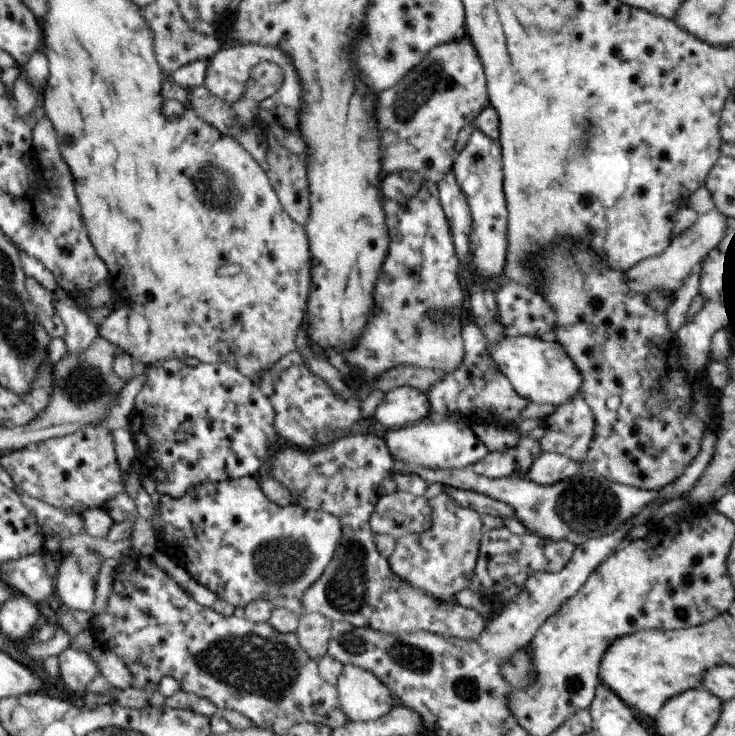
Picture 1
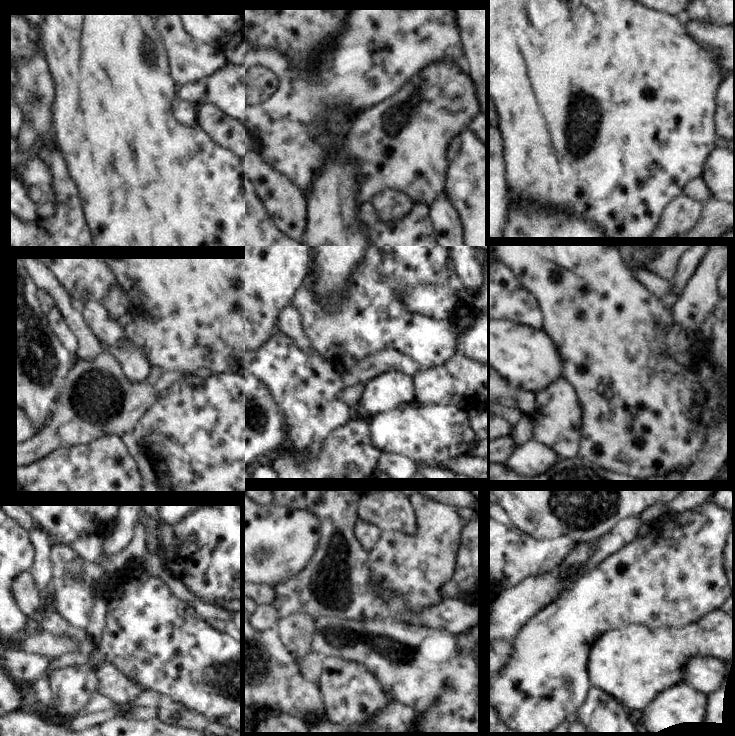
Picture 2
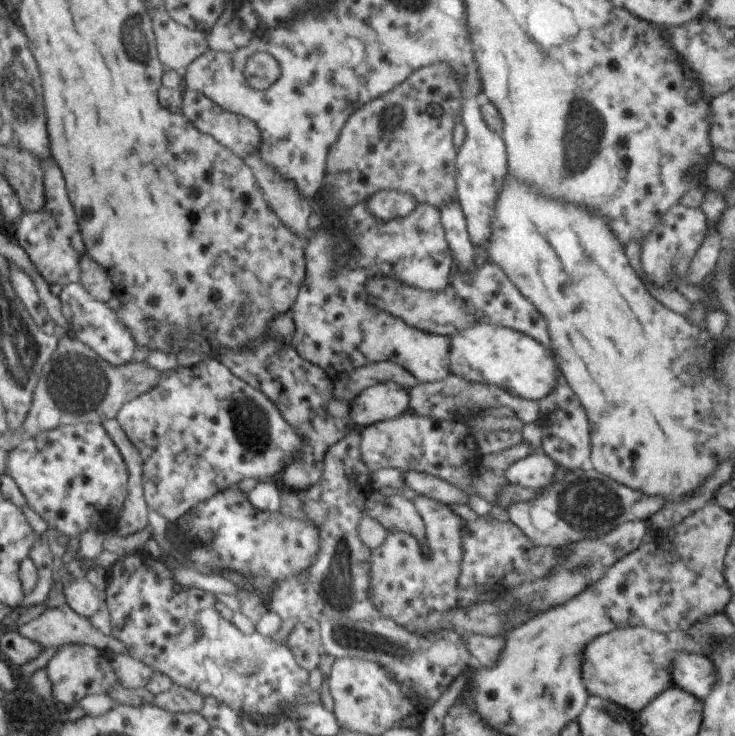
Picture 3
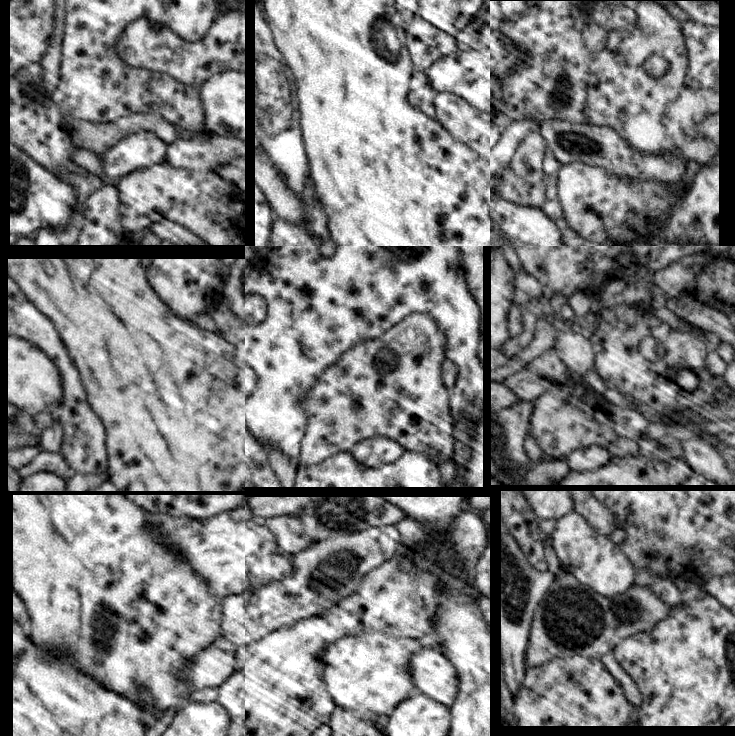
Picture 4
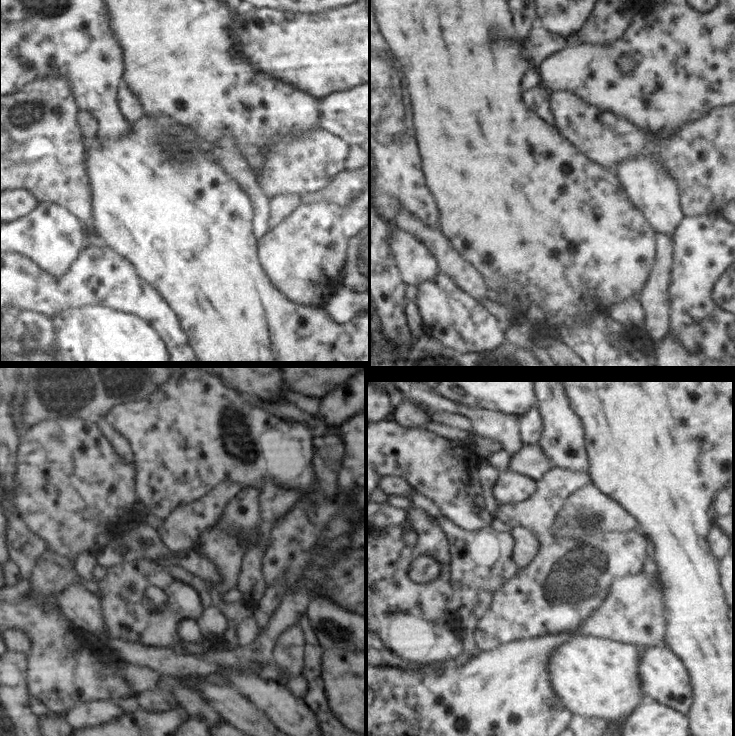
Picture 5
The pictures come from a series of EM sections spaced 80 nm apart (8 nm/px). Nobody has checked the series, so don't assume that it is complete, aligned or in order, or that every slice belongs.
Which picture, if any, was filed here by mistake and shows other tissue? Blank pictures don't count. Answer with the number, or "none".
none

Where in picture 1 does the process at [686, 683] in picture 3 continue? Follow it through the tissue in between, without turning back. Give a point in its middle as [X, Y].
[725, 682]

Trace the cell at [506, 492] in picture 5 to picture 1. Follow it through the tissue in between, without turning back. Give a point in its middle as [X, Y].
[549, 468]

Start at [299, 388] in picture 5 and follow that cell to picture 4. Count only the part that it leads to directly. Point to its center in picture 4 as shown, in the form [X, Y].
[98, 138]

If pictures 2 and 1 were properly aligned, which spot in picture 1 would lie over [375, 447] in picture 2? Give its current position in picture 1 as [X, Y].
[379, 460]

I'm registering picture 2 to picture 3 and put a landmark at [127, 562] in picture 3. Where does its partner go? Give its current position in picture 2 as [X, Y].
[122, 577]

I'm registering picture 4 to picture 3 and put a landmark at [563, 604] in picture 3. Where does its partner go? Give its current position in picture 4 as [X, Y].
[317, 610]

